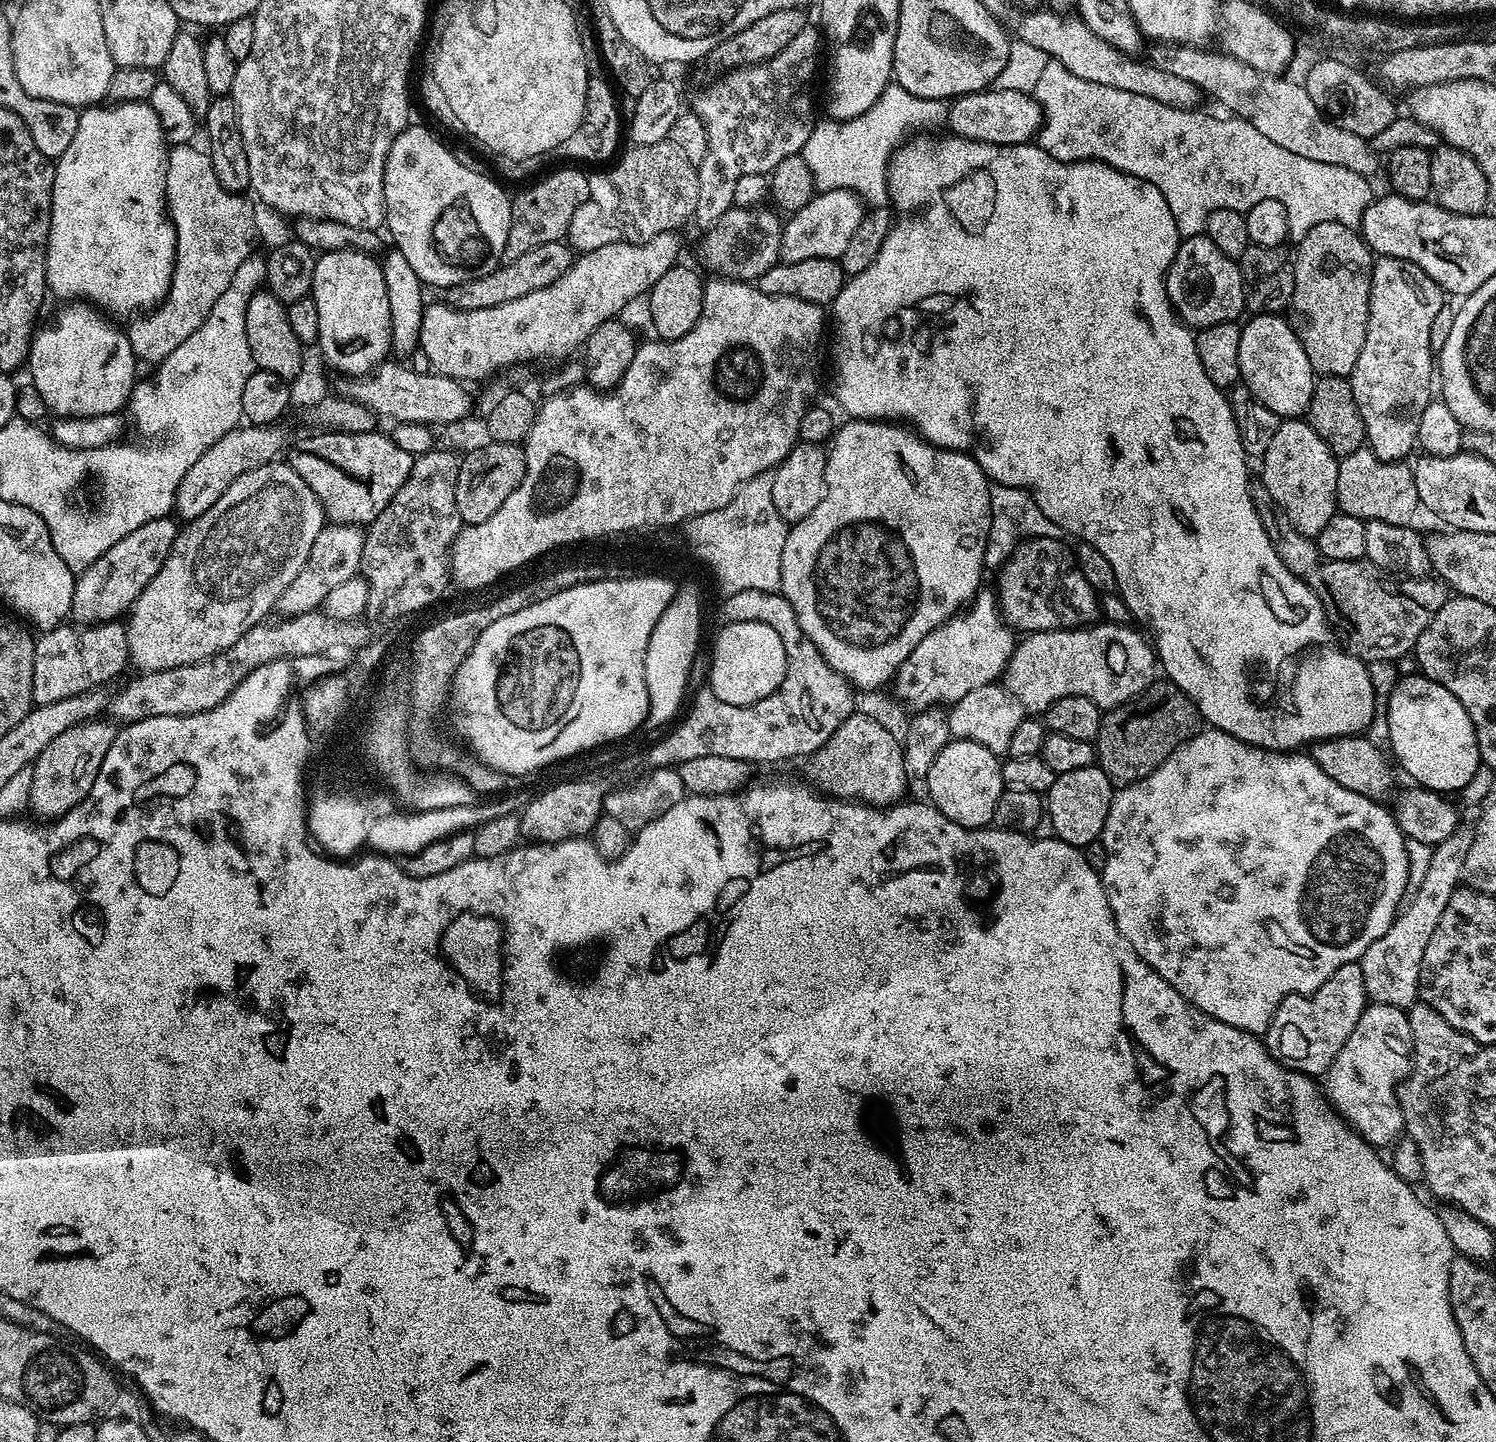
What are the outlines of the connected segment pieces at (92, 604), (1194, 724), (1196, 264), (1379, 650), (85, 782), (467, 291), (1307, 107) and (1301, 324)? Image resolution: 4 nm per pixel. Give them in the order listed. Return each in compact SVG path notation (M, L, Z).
M163 516L146 522L146 526L138 526L134 534L126 534L122 542L114 542L114 546L106 550L102 558L98 558L86 571L79 573L73 586L71 619L80 626L119 621L136 603L154 574L162 570L166 558L172 553L178 535L178 524L176 526L175 523L177 524L175 519Z
M1153 683L1148 691L1139 698L1121 704L1119 708L1109 708L1101 715L1100 729L1094 741L1096 758L1098 767L1106 773L1112 785L1117 789L1126 788L1129 784L1149 776L1175 748L1180 747L1189 736L1201 727L1202 717L1197 712L1192 699L1176 684L1163 683Z
M1207 234L1181 239L1166 278L1166 290L1176 315L1193 330L1239 321L1246 308L1246 281L1237 261L1230 259Z
M1368 559L1363 560L1324 560L1317 563L1316 569L1309 572L1308 585L1322 602L1325 612L1340 619L1342 627L1348 631L1351 651L1365 662L1390 660L1400 662L1404 655L1416 647L1422 630L1432 621L1432 615L1449 599L1450 592L1439 579L1428 576L1406 576L1395 572L1386 572Z
M88 720L84 724L62 730L62 734L58 734L58 738L54 738L50 746L46 746L46 750L42 750L40 757L32 764L33 784L30 786L28 804L31 810L33 808L40 815L37 817L65 816L70 809L88 797L94 786L94 778L118 731L115 723L105 720Z
M564 240L546 242L546 246L534 246L534 250L526 250L522 258L501 263L500 267L482 278L450 286L446 290L446 303L458 310L486 310L490 306L514 302L525 294L534 294L534 290L542 290L542 286L550 286L550 282L558 282L558 278L570 270L573 259L573 249Z
M1166 46L1153 54L1154 67L1198 86L1201 93L1215 98L1233 117L1250 122L1260 134L1300 158L1327 165L1338 165L1369 178L1382 168L1379 155L1369 141L1343 125L1333 124L1314 106L1309 92L1299 81L1273 73L1255 71L1231 56L1214 54L1194 46Z
M1322 222L1314 226L1306 235L1299 237L1298 244L1300 249L1296 252L1296 264L1292 268L1294 294L1290 308L1296 311L1294 324L1306 350L1306 358L1310 358L1313 372L1320 376L1351 377L1358 354L1366 342L1374 253L1356 228L1348 228L1338 222Z

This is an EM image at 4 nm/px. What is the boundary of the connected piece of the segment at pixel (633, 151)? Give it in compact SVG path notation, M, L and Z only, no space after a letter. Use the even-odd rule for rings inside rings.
M669 140L654 142L650 146L638 144L629 149L611 165L613 168L608 172L612 192L620 196L616 200L614 216L623 231L628 233L636 228L640 235L637 237L645 241L654 238L654 234L683 229L683 224L690 220L690 214L695 213L698 202L697 165Z

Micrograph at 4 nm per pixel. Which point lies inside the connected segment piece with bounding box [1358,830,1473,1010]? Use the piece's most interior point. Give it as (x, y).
(1391, 967)

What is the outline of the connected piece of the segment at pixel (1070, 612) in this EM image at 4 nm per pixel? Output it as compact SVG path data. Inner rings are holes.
M1034 538L1033 540L1026 540L1012 551L1012 557L999 569L998 575L1000 575L1000 581L994 584L994 591L1000 601L1000 615L1003 616L1009 628L1015 630L1017 633L1053 632L1054 630L1062 630L1063 628L1078 628L1093 623L1101 615L1098 593L1092 589L1090 582L1086 582L1086 578L1082 578L1082 570L1076 568L1076 557L1073 549L1071 547L1067 548L1062 541L1063 539L1060 538Z

